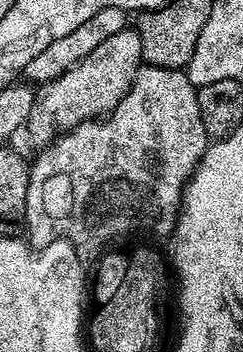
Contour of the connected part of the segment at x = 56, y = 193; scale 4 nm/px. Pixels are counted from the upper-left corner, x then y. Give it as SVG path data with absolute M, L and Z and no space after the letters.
M143 64L128 94L110 114L68 129L60 133L50 145L42 147L38 151L39 155L30 159L31 175L25 192L22 225L27 226L26 237L30 245L35 248L44 245L44 235L50 231L67 230L67 227L75 230L79 215L77 208L85 200L85 194L95 186L94 182L107 178L111 170L115 170L115 174L119 174L119 170L139 170L139 178L155 182L155 194L163 194L163 202L167 202L167 227L173 230L179 217L183 188L201 165L203 153L209 145L209 135L201 120L201 108L197 104L198 95L198 89L187 79L183 70Z

